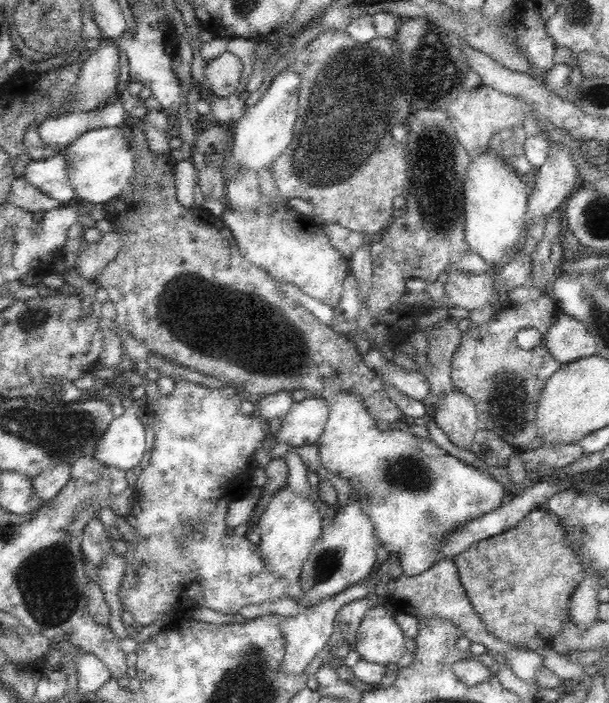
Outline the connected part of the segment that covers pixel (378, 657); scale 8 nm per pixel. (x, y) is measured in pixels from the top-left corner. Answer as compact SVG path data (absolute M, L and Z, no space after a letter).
M384 605L371 606L357 634L354 649L358 651L359 658L387 665L396 663L407 652L404 645L407 638L394 617L388 614Z

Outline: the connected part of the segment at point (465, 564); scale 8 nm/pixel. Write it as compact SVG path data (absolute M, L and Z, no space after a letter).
M543 507L531 511L518 526L472 545L465 552L454 556L454 560L462 586L474 611L482 617L486 630L510 644L524 644L530 638L541 638L549 645L550 638L554 638L562 624L571 618L572 592L587 573L582 557L572 549L562 522Z

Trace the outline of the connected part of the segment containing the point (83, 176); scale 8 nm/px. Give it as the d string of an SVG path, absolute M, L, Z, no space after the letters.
M119 127L90 130L65 147L62 152L66 157L66 173L76 198L106 205L121 194L134 170L134 151L125 131Z

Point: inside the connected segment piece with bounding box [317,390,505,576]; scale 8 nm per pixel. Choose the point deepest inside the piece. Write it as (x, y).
(414, 493)

